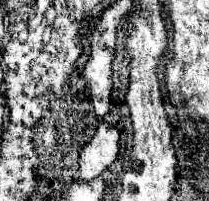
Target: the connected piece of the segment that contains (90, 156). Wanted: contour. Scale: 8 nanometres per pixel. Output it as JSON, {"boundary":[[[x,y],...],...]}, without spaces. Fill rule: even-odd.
{"boundary":[[[99,122],[95,128],[93,138],[85,144],[85,148],[79,154],[79,170],[81,178],[91,180],[103,170],[107,170],[119,152],[119,130],[115,126],[109,126],[107,122]]]}

